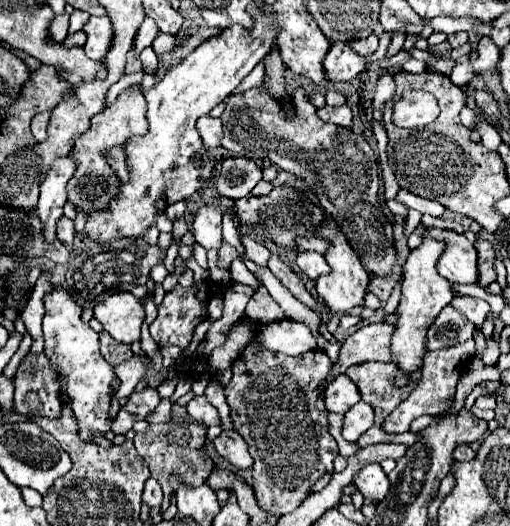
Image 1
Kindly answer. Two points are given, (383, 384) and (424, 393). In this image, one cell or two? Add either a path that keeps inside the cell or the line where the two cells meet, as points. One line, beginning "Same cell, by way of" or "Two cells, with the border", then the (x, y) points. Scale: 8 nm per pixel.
Two cells, with the border (381, 425), (383, 425), (387, 416), (400, 403), (403, 403), (403, 400), (406, 400), (407, 396), (415, 389), (415, 386), (421, 379), (421, 369)

